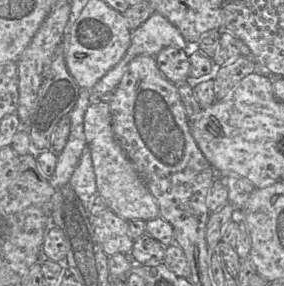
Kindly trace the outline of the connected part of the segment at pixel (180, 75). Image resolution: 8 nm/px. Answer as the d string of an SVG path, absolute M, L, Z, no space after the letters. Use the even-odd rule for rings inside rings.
M168 46L156 56L159 70L173 84L181 84L190 78L190 58L184 49Z

